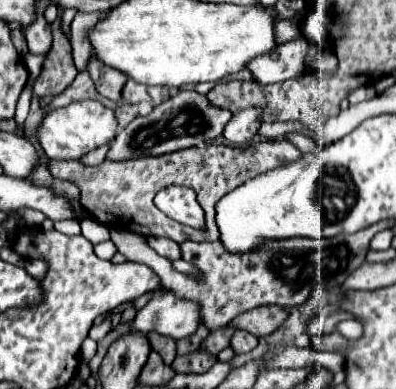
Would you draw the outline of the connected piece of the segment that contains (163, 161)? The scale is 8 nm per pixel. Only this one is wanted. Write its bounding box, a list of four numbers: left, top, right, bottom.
[47,140,301,244]

